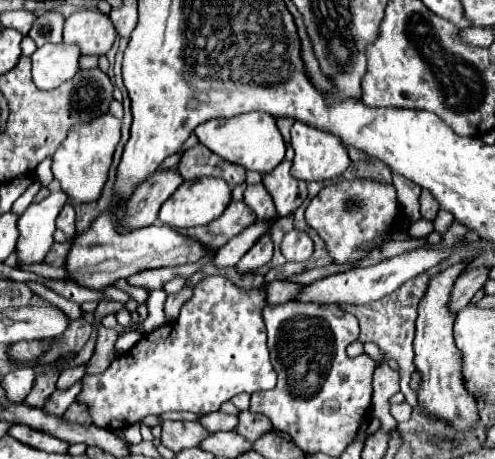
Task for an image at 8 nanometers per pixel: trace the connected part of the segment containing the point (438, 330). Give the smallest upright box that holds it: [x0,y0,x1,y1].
[415,259,479,431]

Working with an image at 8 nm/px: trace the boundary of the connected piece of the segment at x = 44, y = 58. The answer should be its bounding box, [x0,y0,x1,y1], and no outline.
[33,43,81,89]

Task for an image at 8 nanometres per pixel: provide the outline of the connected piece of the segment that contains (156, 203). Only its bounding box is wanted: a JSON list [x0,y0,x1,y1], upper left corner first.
[125,169,185,229]

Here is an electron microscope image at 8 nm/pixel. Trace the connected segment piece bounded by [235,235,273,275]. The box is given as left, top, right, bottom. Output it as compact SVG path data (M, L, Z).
M263 235L255 247L251 247L243 259L235 265L237 271L241 275L247 275L247 273L253 273L257 271L259 267L263 267L265 263L271 261L271 255L273 255L273 243L271 243L271 237L269 235Z

